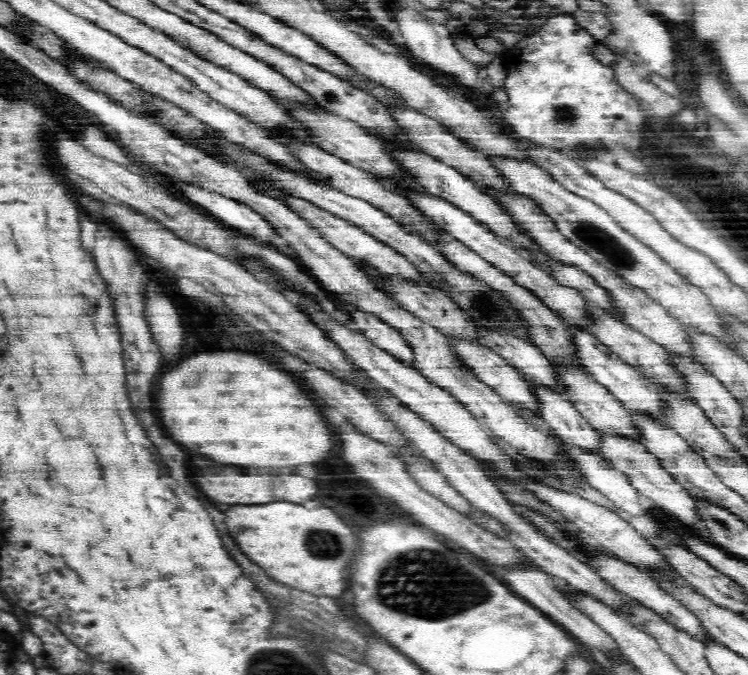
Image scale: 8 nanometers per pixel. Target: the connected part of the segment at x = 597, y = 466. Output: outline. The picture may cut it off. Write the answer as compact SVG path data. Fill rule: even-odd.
M568 447L569 454L577 458L579 469L585 472L591 486L607 496L618 507L632 516L649 515L649 510L638 503L637 490L625 474L613 467L611 460L600 455L588 454L578 448Z

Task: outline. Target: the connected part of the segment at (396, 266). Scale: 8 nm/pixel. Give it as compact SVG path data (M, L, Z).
M294 199L293 203L289 204L292 211L295 211L300 217L306 219L312 226L318 229L318 232L328 241L333 244L340 252L348 256L357 256L369 261L370 264L376 265L382 272L388 274L395 280L404 281L406 283L414 283L420 285L426 284L423 278L422 271L412 262L407 256L398 252L395 248L388 246L385 242L378 240L375 236L364 232L361 226L356 226L347 220L339 218L326 210L321 210L315 204L304 199Z

